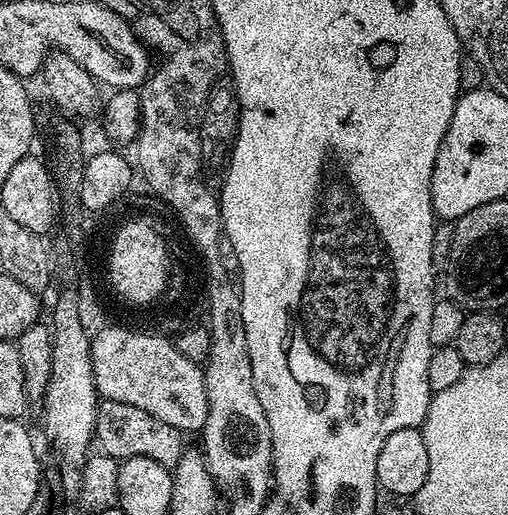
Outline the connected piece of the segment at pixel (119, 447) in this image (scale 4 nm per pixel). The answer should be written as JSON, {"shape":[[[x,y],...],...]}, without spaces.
{"shape":[[[103,400],[96,409],[95,442],[100,443],[99,450],[105,455],[123,461],[130,457],[150,457],[150,461],[158,461],[158,465],[174,469],[181,455],[186,450],[185,436],[174,425],[166,425],[166,421],[158,421],[158,417],[150,417],[146,409],[134,409],[134,405],[126,405],[122,401]]]}

